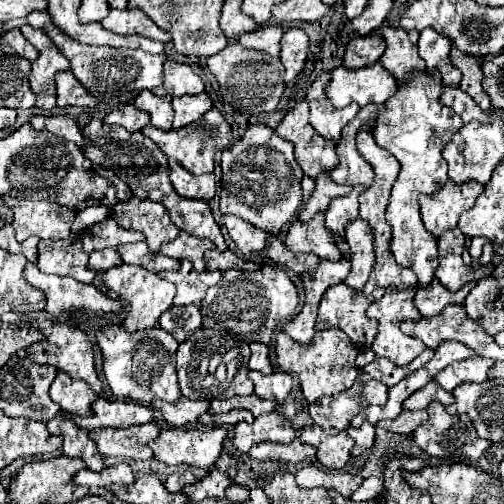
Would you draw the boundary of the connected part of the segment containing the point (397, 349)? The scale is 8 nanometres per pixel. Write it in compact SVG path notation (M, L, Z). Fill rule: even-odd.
M387 288L385 296L381 300L375 300L369 308L367 308L367 316L373 316L377 322L379 322L379 328L377 328L377 336L373 340L373 346L371 350L377 354L377 356L383 356L383 358L389 358L391 362L395 362L397 366L407 366L411 360L415 360L425 344L421 340L415 340L411 336L405 336L401 330L399 330L399 324L407 318L421 318L419 310L413 306L413 296L415 296L415 288L405 288L405 290L399 290L399 288Z

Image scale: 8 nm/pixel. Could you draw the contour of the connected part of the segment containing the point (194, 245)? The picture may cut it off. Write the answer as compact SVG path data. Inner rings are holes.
M181 232L173 242L167 242L161 246L161 254L177 258L177 260L187 258L197 268L197 272L203 272L205 270L203 254L205 254L205 250L211 250L211 248L215 248L215 246L209 240L199 240L199 238L193 238L193 236L187 236L185 232Z

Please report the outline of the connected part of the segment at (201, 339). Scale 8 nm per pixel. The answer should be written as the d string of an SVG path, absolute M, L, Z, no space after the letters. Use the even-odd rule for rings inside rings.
M213 328L195 330L185 342L177 348L177 380L181 394L191 400L223 400L231 396L251 396L253 384L247 378L247 360L249 360L249 344L239 340L237 336L227 336L227 332L215 332Z

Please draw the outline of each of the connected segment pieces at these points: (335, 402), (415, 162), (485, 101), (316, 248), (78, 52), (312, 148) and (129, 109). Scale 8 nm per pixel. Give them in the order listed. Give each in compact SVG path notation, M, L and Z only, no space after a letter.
M359 374L355 384L347 390L343 390L337 396L323 396L319 398L315 404L309 404L309 414L315 420L315 424L319 424L327 434L339 434L341 430L349 428L349 422L353 416L357 416L361 410L365 410L367 406L383 406L387 402L387 386L383 382L373 380L367 374Z
M411 70L409 72L409 80L407 82L397 82L397 90L395 94L391 96L391 100L387 100L383 106L385 110L379 114L377 118L377 124L375 124L375 130L373 130L373 136L375 136L375 142L385 148L387 152L391 152L399 164L401 164L401 172L397 176L397 182L391 190L391 200L389 200L389 206L387 206L387 222L391 224L391 230L393 230L393 240L391 240L391 252L395 256L395 260L401 264L401 266L407 266L411 268L417 278L419 278L419 286L423 284L429 284L433 278L435 278L435 268L437 268L437 238L433 238L423 222L421 222L421 216L419 216L419 202L417 202L417 196L419 194L433 194L435 190L439 190L445 182L447 182L447 162L443 160L441 152L445 148L445 144L451 140L451 136L463 126L463 120L453 112L453 108L449 106L443 106L439 102L439 92L441 92L441 74L435 70L435 72L427 72L427 70Z
M457 46L451 48L451 54L449 54L451 62L457 64L457 68L463 72L463 78L461 78L461 88L477 102L477 106L487 112L491 108L491 102L489 102L489 96L483 92L481 88L481 78L483 78L483 70L481 70L481 62L471 56L471 54L465 54L465 52L459 52Z
M315 216L315 220L311 220L311 224L301 224L299 220L291 222L289 232L285 236L285 242L289 244L289 248L293 244L293 252L313 252L321 260L333 260L333 262L337 262L337 260L343 258L343 254L339 252L339 248L335 248L335 242L331 240L331 232L325 228L325 218L323 216Z
M47 10L43 12L31 12L27 16L27 22L33 28L41 28L43 32L47 32L51 36L51 40L55 42L55 46L61 50L61 54L65 58L69 58L71 62L71 72L75 74L75 78L87 88L87 92L91 92L93 96L99 96L103 102L127 94L127 92L141 92L141 90L153 90L163 82L163 64L167 60L165 54L147 54L143 50L131 50L131 48L111 48L111 46L87 46L77 42L75 38L67 36L65 32L61 32Z
M297 102L295 108L277 124L275 132L293 142L295 158L303 172L311 178L317 178L321 172L331 172L339 164L335 156L335 144L323 140L309 124L309 106L307 102Z
M125 106L121 110L115 110L115 112L109 112L105 118L103 118L105 124L113 124L113 126L123 126L127 128L129 132L137 132L141 130L143 126L149 124L149 116L147 112L143 110L137 110L135 106Z

